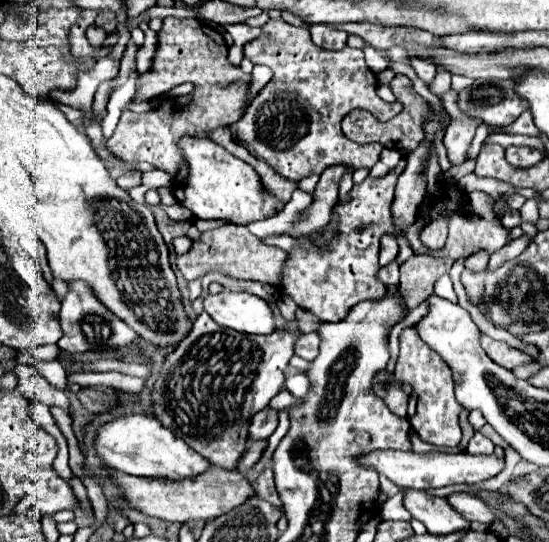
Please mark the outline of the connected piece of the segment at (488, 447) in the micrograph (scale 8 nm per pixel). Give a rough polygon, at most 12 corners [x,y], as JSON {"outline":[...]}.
{"outline":[[474,432],[466,452],[488,456],[494,442],[482,432]]}

